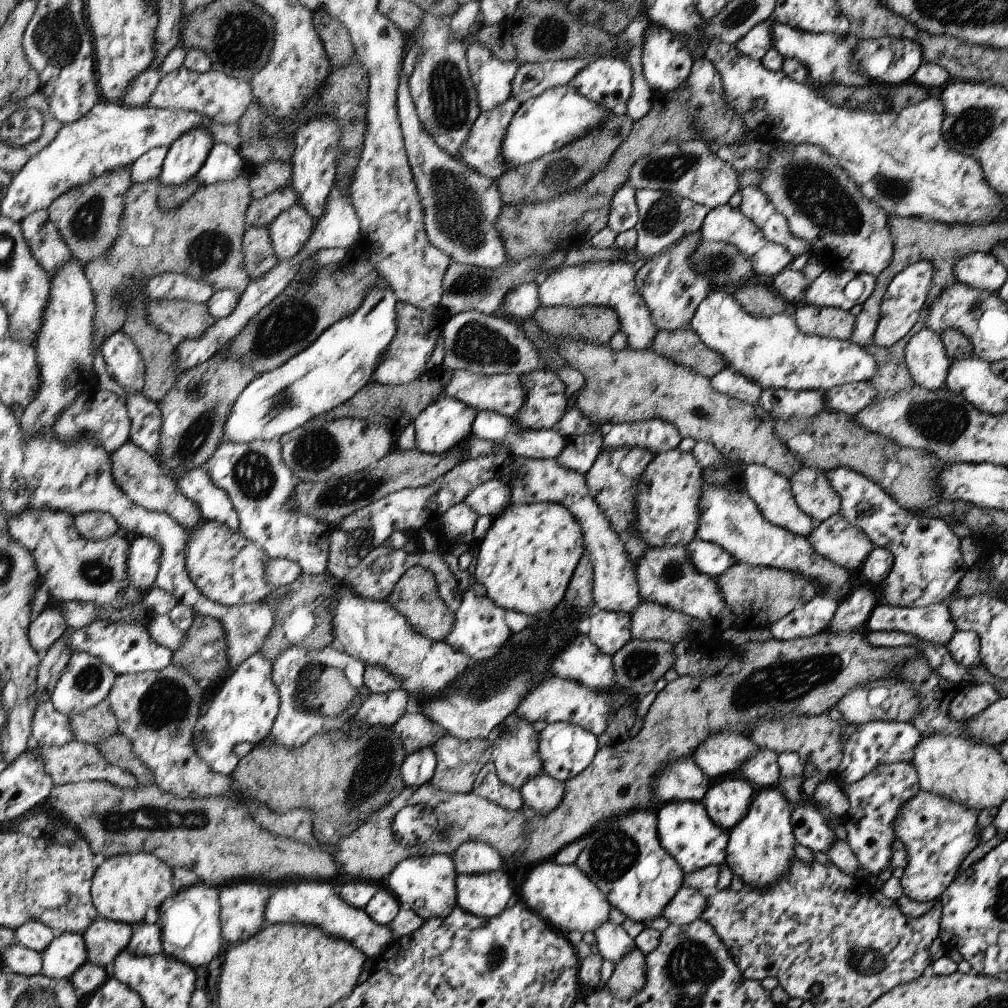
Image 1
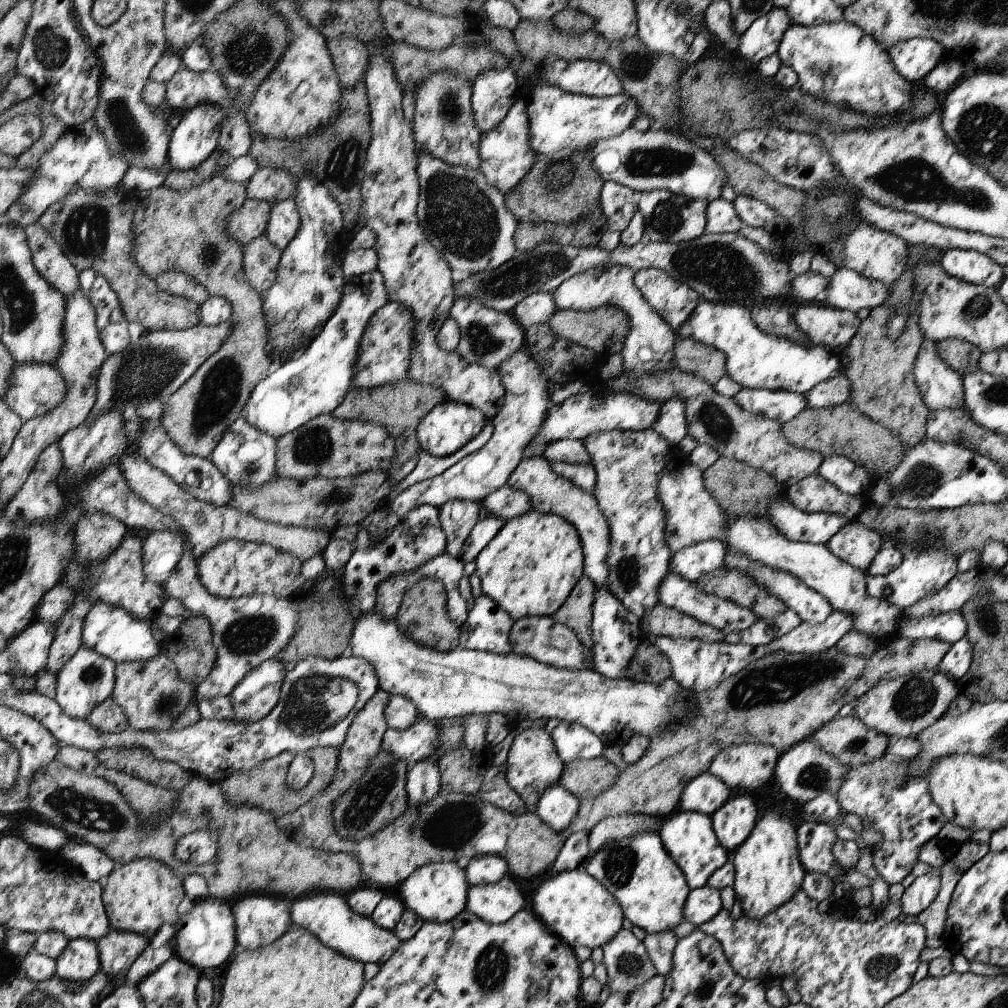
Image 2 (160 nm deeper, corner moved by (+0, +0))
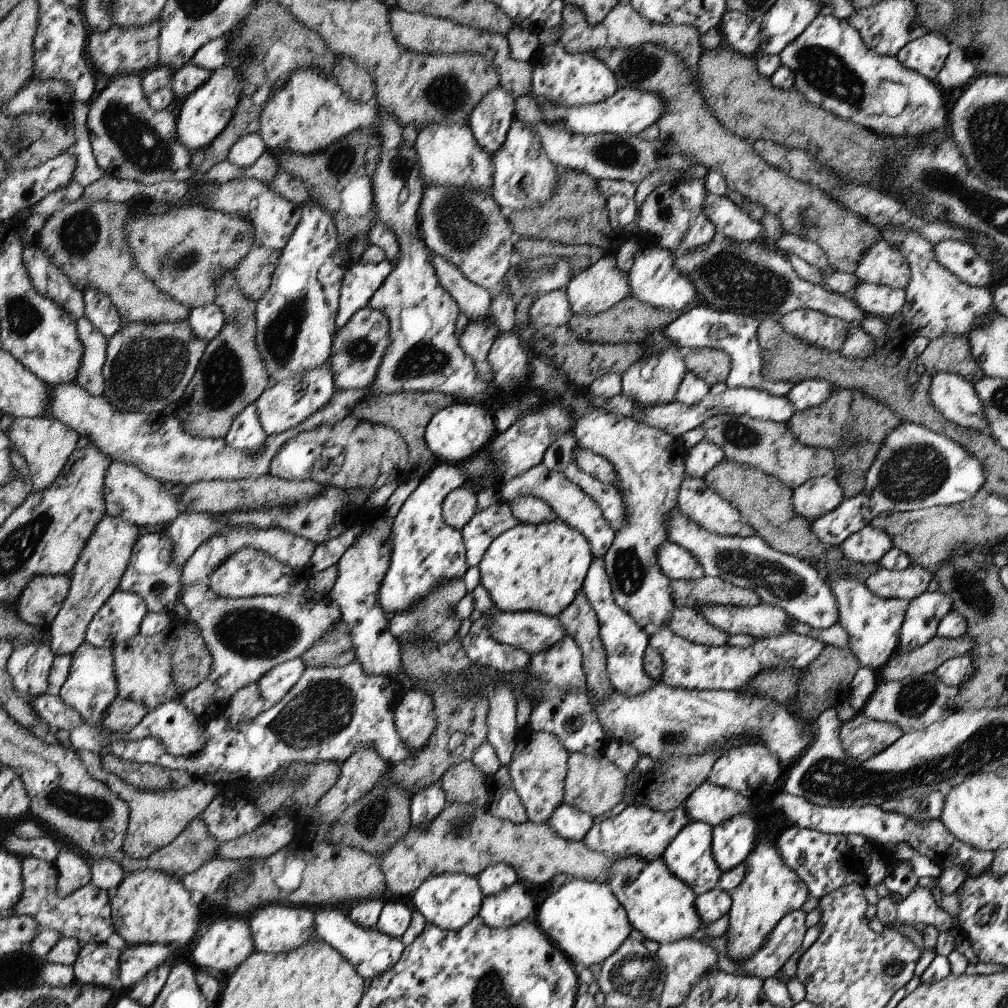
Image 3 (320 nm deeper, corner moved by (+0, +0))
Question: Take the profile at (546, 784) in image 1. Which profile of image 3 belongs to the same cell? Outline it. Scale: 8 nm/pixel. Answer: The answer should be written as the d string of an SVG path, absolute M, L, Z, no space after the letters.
M563 801L547 823L565 840L584 841L584 836L593 828L593 817L581 809L569 806Z

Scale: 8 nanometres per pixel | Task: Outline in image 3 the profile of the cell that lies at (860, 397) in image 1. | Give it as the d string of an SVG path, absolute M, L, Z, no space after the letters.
M805 379L789 390L787 398L796 412L814 408L832 396L835 387L828 380Z

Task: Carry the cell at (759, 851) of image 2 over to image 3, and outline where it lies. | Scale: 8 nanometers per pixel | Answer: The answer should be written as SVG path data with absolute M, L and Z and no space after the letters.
M767 838L755 842L746 858L746 875L738 888L730 894L732 905L729 911L730 925L726 932L726 954L733 960L747 960L766 942L774 926L790 912L802 909L809 899L806 884L784 862L786 854L778 852L778 846Z

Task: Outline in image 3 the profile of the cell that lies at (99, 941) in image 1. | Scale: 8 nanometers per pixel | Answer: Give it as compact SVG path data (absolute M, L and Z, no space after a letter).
M128 945L121 955L120 982L130 989L152 970L160 968L173 953L174 950L168 945Z

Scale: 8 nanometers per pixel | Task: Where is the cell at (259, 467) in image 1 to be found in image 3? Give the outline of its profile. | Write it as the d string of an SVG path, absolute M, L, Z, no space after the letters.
M253 403L237 416L236 422L229 429L224 440L234 450L258 452L262 448L262 444L266 444L266 438L267 435L262 429L258 412L256 412L256 404Z

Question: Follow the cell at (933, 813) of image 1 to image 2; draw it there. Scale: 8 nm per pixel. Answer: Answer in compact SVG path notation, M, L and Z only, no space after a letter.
M938 867L932 873L916 878L901 897L903 918L912 920L926 910L938 896L940 887L941 871Z

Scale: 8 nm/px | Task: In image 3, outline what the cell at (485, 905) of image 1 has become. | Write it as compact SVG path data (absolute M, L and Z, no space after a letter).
M517 881L498 894L485 896L479 915L489 928L508 928L529 919L532 910L532 898Z

